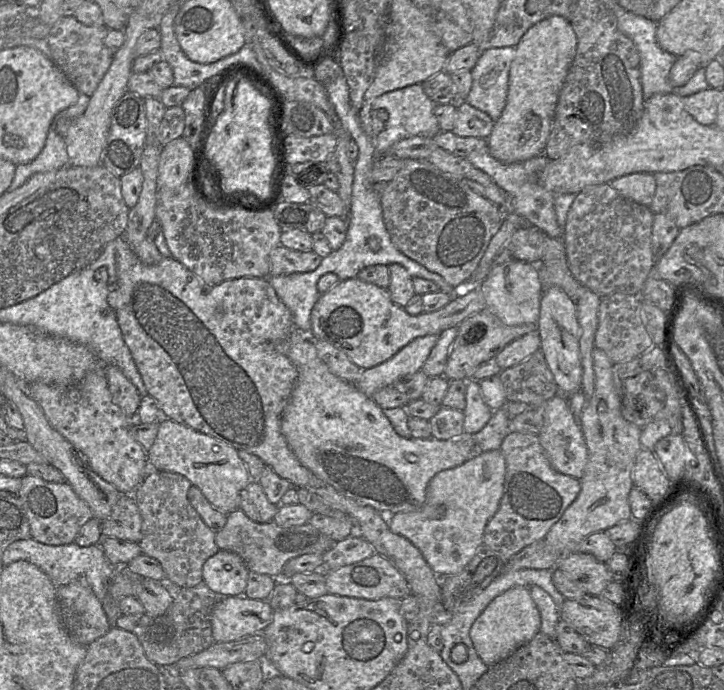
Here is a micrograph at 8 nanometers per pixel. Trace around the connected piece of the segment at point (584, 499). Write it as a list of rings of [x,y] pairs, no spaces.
[[[598,348],[592,352],[595,375],[594,393],[583,408],[580,427],[587,445],[588,461],[577,498],[550,528],[544,540],[563,557],[576,552],[575,547],[587,536],[632,517],[628,495],[632,487],[632,469],[640,444],[641,428],[621,414],[621,392],[614,384],[613,362]]]

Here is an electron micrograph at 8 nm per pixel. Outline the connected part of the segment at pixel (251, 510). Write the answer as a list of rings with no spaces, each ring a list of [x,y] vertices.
[[[251,481],[240,492],[241,509],[251,520],[259,523],[272,522],[278,505],[271,503],[258,481]]]

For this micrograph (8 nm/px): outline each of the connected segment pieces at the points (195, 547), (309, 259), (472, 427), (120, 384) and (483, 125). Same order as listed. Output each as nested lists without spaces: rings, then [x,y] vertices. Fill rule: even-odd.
[[[156,471],[144,477],[133,492],[142,518],[142,554],[156,559],[162,566],[165,582],[173,588],[189,588],[203,581],[204,562],[219,551],[215,532],[202,520],[188,500],[192,483],[182,474]]]
[[[279,245],[269,254],[269,276],[311,272],[320,265],[322,259],[313,251],[300,252]]]
[[[467,380],[466,406],[464,413],[464,434],[473,436],[490,420],[493,411],[485,403],[479,381]]]
[[[104,366],[113,402],[129,418],[136,415],[141,395],[133,383],[115,366]]]
[[[463,101],[457,105],[452,132],[461,137],[487,139],[492,132],[494,122],[488,114]]]

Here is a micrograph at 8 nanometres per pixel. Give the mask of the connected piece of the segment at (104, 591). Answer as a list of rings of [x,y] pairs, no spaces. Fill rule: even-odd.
[[[33,539],[16,540],[9,544],[2,554],[2,565],[24,560],[37,566],[56,586],[67,585],[70,582],[84,577],[96,597],[101,601],[103,609],[111,627],[115,627],[116,620],[122,616],[118,603],[109,594],[109,586],[114,574],[114,565],[105,557],[100,545],[80,547],[74,543],[65,545],[47,545]]]

